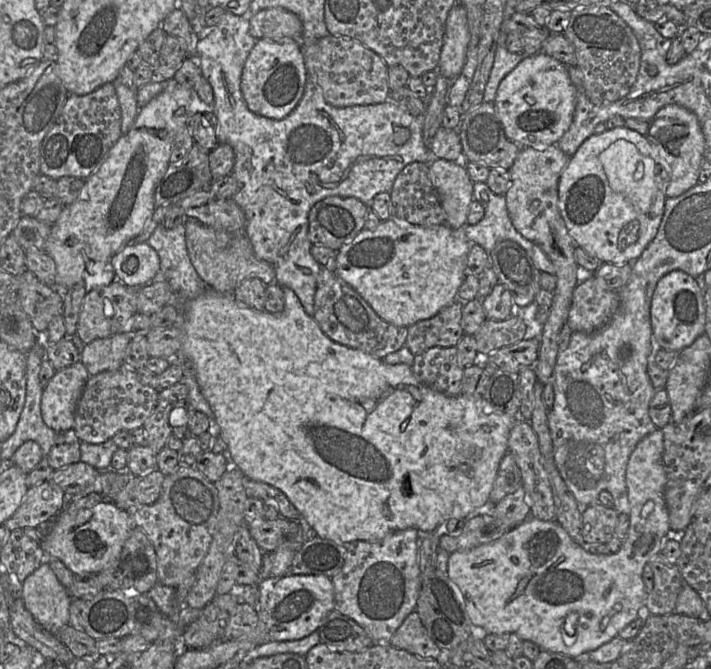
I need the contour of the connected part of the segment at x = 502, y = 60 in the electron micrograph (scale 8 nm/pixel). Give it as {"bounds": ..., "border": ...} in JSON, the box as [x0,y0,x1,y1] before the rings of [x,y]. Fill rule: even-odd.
{"bounds":[484,30,527,103],"border":[[[500,30],[497,47],[495,50],[494,62],[491,68],[489,79],[485,86],[484,102],[493,103],[496,97],[497,88],[501,80],[512,71],[517,64],[527,55],[524,51],[521,53],[511,53],[506,48],[507,33]]]}

